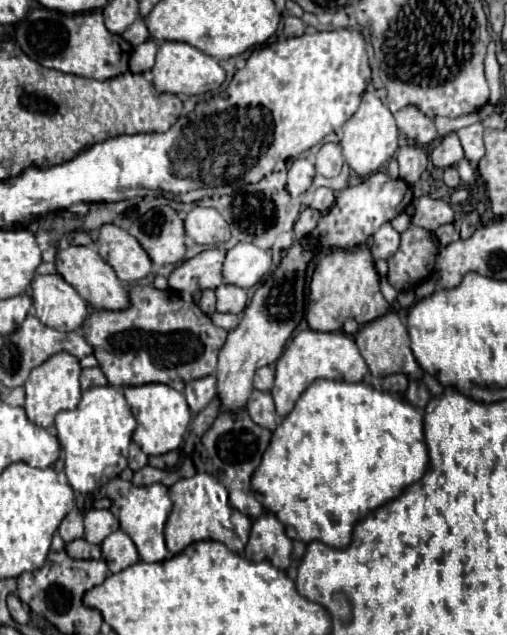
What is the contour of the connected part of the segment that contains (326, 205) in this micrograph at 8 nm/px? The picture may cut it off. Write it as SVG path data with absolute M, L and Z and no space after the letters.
M316 188L314 194L312 194L312 198L310 198L310 206L316 208L316 210L326 212L326 210L332 208L334 200L336 200L334 190L330 190L330 188Z

